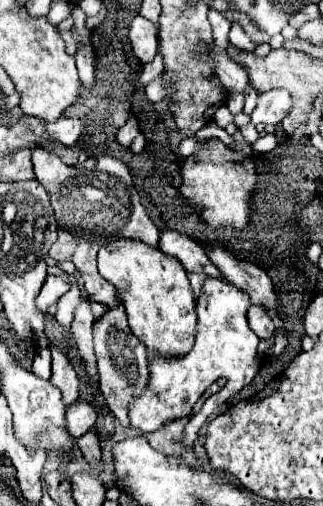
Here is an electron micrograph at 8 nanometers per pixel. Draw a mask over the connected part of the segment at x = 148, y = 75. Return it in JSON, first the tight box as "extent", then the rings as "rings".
{"extent":[140,53,164,87],"rings":[[[158,53],[150,63],[142,65],[142,71],[140,71],[140,83],[142,83],[142,87],[146,87],[154,77],[158,77],[162,73],[162,69],[164,69],[164,63],[162,63],[162,55]]]}

